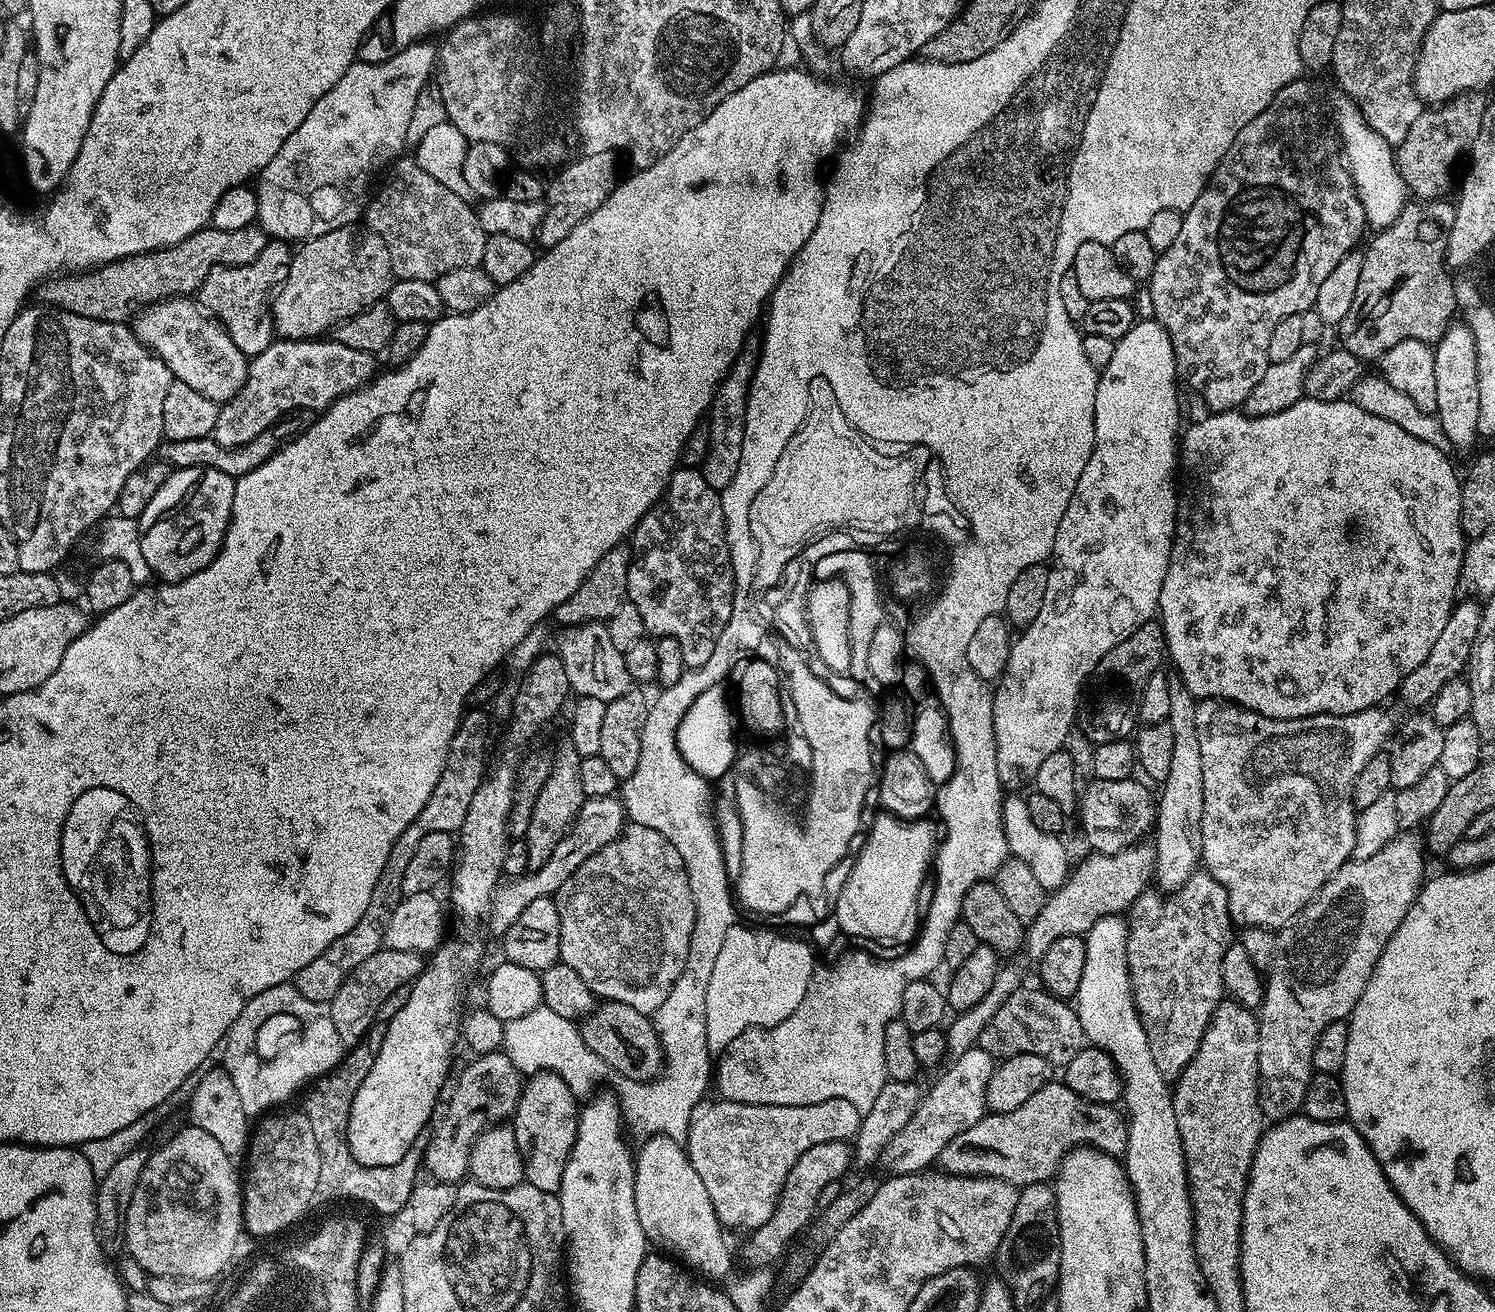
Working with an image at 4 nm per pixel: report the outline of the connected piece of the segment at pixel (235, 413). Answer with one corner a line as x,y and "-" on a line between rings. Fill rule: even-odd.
334,338
273,339
262,354
249,359
248,377
242,390
219,405
218,422
214,422
211,437
218,442
218,446
237,448
250,442
250,438
258,438
262,430
293,412
303,410
319,414
338,398
356,391
373,379
378,372
376,360
373,353
342,346
342,342

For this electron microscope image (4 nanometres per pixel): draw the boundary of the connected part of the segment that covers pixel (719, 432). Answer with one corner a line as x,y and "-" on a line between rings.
741,354
720,381
716,397
706,413
706,431
708,434
708,453
702,465
706,482
717,490
727,490
734,474
738,474
738,462
742,462
742,442
746,438
746,406
748,405
748,387
752,385
754,371
753,357

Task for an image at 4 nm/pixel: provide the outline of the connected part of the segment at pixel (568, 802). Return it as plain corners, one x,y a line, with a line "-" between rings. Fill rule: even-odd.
564,742
564,745
557,752
554,752
552,773
550,774
550,778
546,778
546,786
542,786
542,794
538,794
538,802
535,803
534,814
530,818
530,826
522,838
526,844
529,869
535,870
546,866
550,854
554,854
554,846
558,846
558,842
562,842
564,835
572,829
573,820
575,820
577,814
582,810
586,797
582,790
582,781
578,770
581,759
582,757
578,754
578,750
574,750
571,743
568,742

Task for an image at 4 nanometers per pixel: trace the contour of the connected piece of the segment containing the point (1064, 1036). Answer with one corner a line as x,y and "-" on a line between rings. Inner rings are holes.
1022,986
1014,990
1014,994
1010,994
1010,998
1002,1002
1002,1006
998,1006
998,1014
990,1018
986,1030
982,1030
978,1047
986,1050
986,1054
990,1054
993,1061
999,1062
1018,1054
1038,1054
1038,1058
1046,1058
1050,1065
1063,1066
1070,1062
1070,1058
1074,1058
1074,1054
1078,1054
1086,1047
1082,1022
1078,1022
1075,1007
1067,1000
1049,996
1043,987
1035,987

